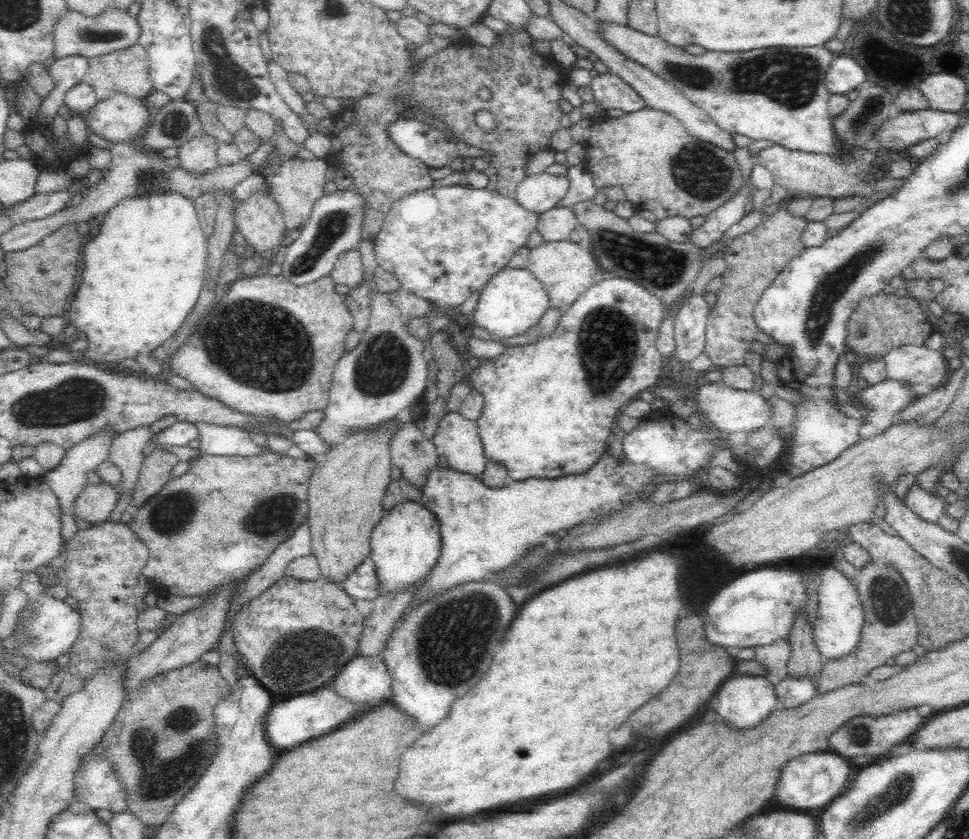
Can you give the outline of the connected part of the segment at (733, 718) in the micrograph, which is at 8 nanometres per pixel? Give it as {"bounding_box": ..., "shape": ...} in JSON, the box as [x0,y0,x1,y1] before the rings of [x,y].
{"bounding_box":[712,676,778,730],"shape":[[[736,676],[736,678],[728,678],[720,690],[714,694],[714,702],[712,702],[712,710],[720,716],[720,720],[724,720],[726,724],[730,724],[734,730],[752,730],[758,724],[764,724],[764,720],[778,708],[778,696],[776,696],[776,688],[772,686],[772,682],[764,676],[756,678],[756,676]]]}

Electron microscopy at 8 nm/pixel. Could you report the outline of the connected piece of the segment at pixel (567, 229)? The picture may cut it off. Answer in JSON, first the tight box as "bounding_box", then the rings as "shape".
{"bounding_box":[538,208,578,242],"shape":[[[552,208],[544,212],[538,218],[538,234],[542,236],[542,242],[560,242],[568,240],[574,228],[578,226],[578,216],[570,208]]]}

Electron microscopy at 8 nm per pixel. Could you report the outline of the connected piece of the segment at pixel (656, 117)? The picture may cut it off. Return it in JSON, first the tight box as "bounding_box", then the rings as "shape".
{"bounding_box":[584,108,746,220],"shape":[[[642,108],[620,118],[602,118],[592,122],[592,138],[586,144],[584,164],[586,170],[592,172],[592,180],[598,190],[604,186],[616,186],[630,204],[650,210],[658,220],[672,216],[684,216],[690,220],[694,216],[708,216],[736,196],[736,192],[740,192],[746,184],[744,172],[736,164],[732,152],[694,138],[686,132],[686,126],[678,118],[654,108]]]}

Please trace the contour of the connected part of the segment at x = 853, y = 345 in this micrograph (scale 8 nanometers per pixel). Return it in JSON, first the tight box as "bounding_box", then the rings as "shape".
{"bounding_box":[846,290,934,358],"shape":[[[886,290],[876,296],[864,298],[852,312],[846,326],[846,350],[852,350],[854,354],[868,354],[870,358],[872,356],[882,358],[892,348],[900,348],[904,344],[922,346],[932,334],[934,326],[926,320],[918,302],[908,298],[898,298],[894,296],[892,290]]]}

